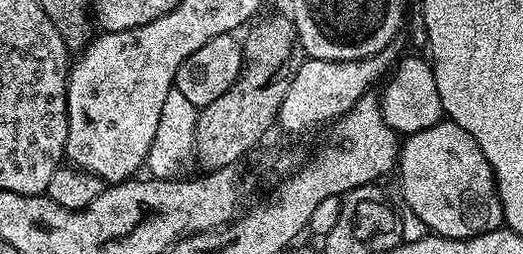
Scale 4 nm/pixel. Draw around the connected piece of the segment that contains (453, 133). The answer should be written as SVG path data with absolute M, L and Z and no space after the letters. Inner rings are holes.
M441 120L430 128L422 128L422 132L414 132L403 139L398 159L398 175L400 174L400 194L404 197L404 206L422 220L425 231L440 234L443 238L473 238L491 230L504 226L504 213L500 197L496 191L496 177L482 156L482 148L466 132L466 128L458 128L458 124Z

